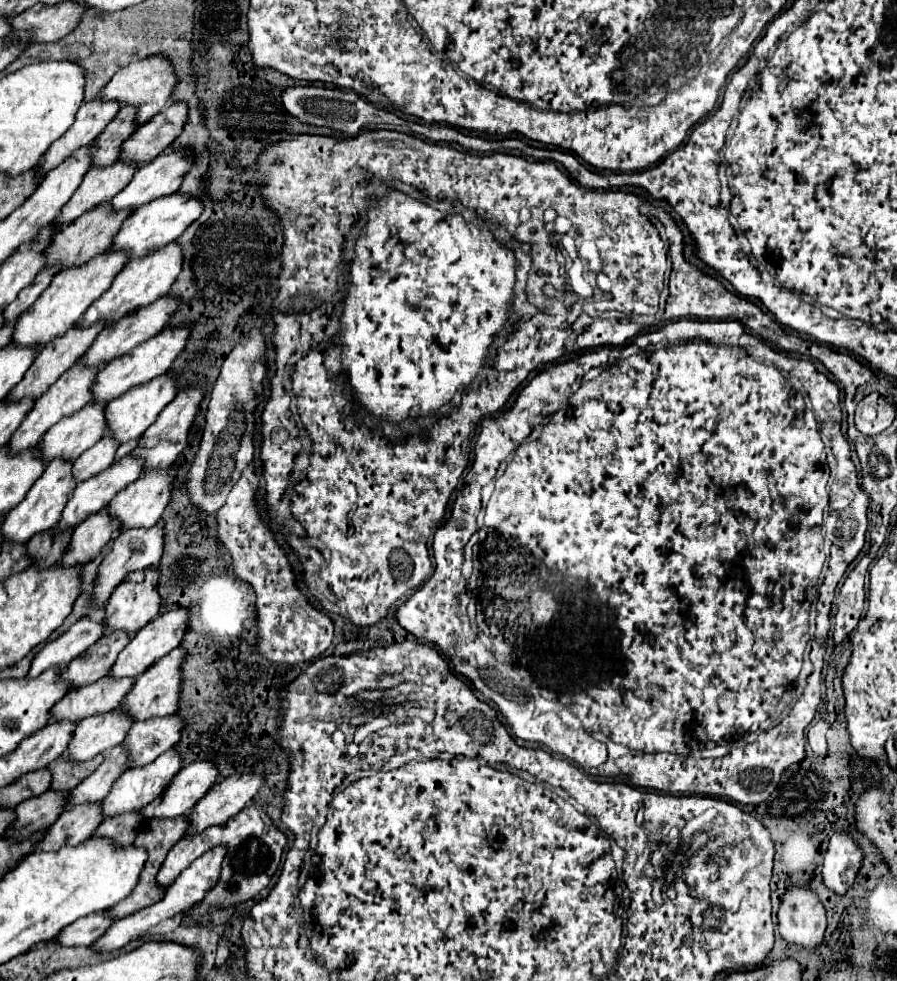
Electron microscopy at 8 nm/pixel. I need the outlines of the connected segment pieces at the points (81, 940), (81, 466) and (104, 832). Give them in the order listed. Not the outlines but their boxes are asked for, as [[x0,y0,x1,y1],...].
[[53,913,113,947],[73,441,119,483],[93,813,139,847]]

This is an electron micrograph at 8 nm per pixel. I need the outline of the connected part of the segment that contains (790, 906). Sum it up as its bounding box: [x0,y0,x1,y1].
[777,887,827,951]

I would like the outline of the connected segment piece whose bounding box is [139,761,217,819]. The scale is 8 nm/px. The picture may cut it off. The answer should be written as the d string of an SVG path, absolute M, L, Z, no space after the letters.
M191 763L185 765L165 789L165 795L157 797L149 805L145 805L139 813L143 819L173 819L187 815L195 803L207 793L207 789L215 783L217 771L211 763Z

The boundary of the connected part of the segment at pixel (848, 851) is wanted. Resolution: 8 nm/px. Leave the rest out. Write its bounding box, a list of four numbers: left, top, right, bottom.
[823,833,863,895]

